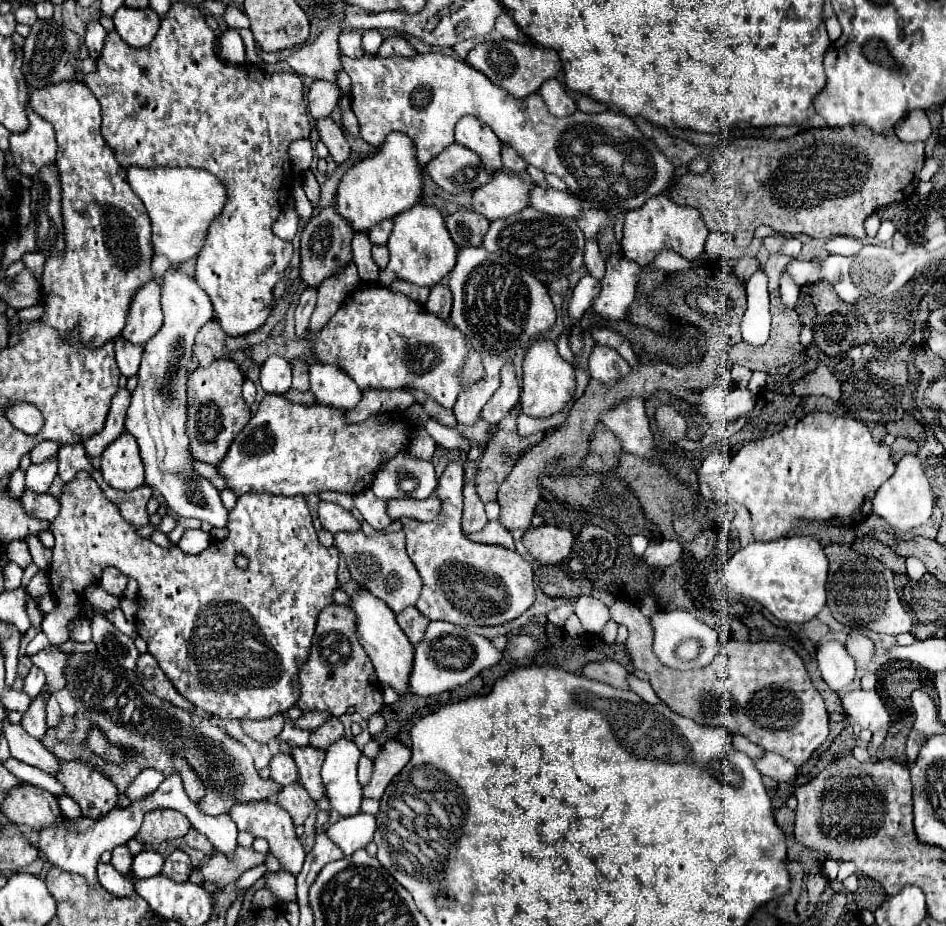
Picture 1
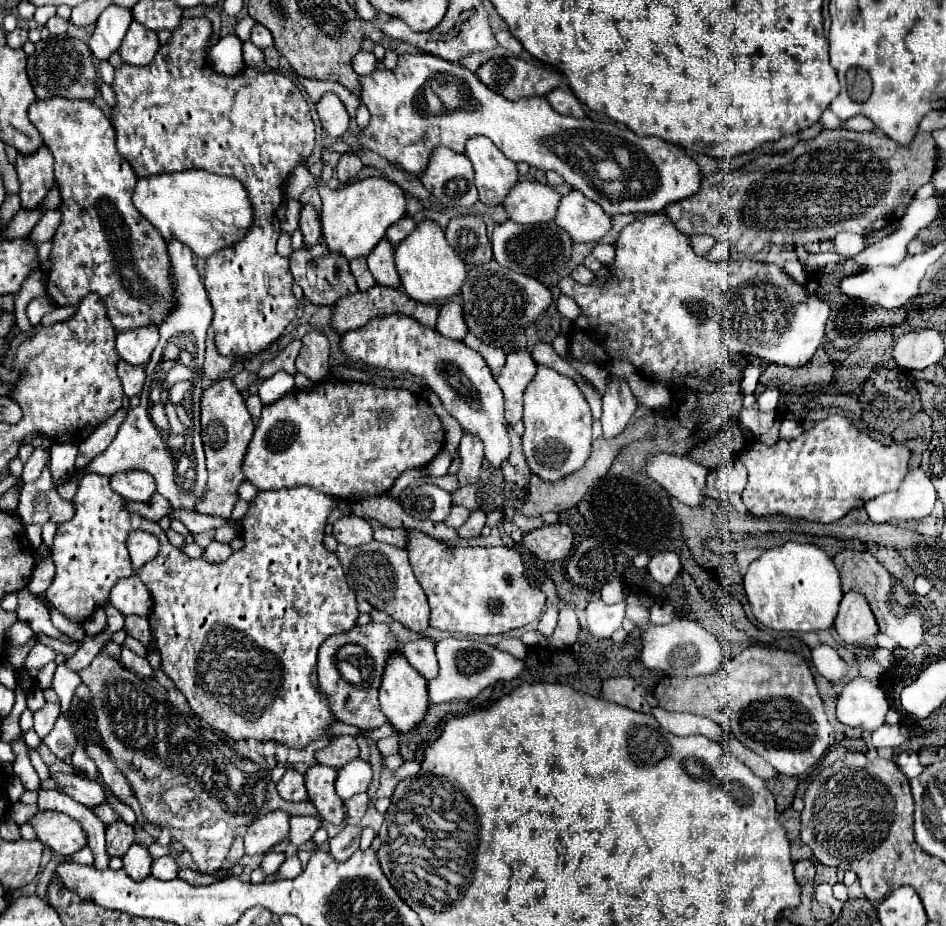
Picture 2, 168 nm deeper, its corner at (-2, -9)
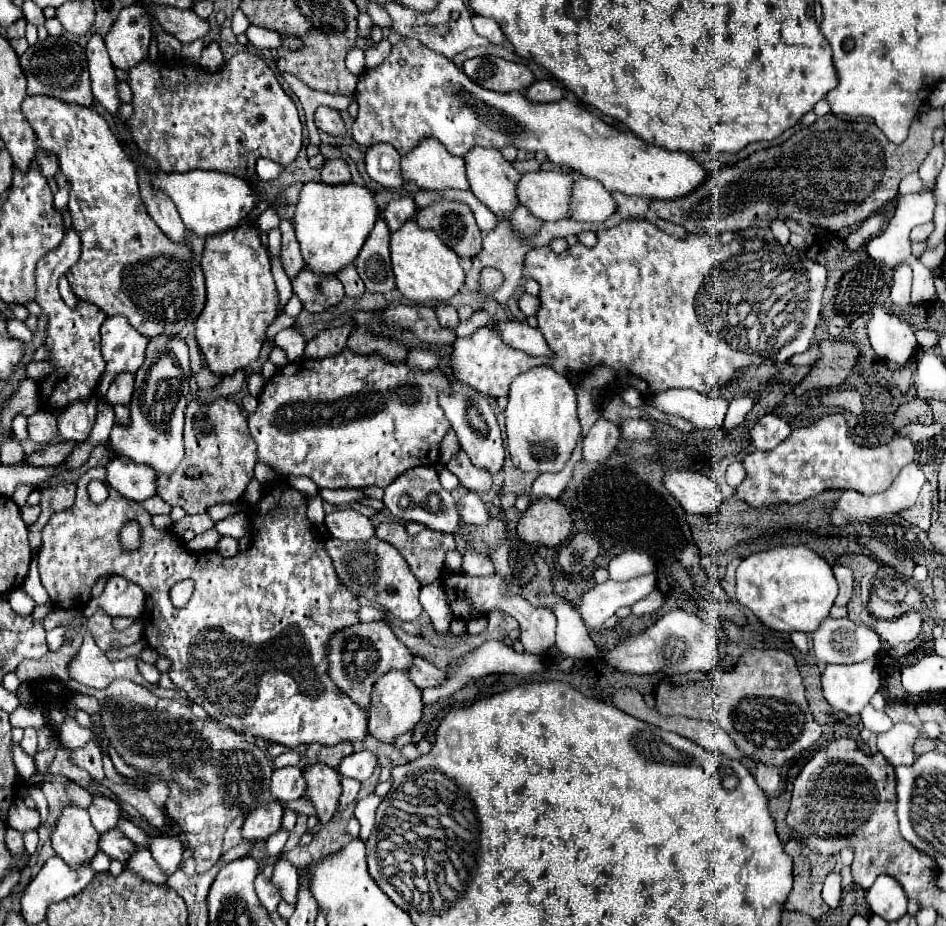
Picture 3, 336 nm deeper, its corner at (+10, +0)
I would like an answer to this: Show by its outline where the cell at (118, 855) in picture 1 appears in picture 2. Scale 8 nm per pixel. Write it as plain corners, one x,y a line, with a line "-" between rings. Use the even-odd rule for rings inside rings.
132,845
126,855
122,857
124,861
124,871
132,877
132,879
144,879
150,875
150,863
152,857
148,853
148,849
144,845

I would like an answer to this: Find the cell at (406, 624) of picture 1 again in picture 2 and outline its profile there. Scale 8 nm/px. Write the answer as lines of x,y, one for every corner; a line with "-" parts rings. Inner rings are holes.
420,633
416,641
408,641
402,645
402,653
410,661
410,665
418,669
426,679
432,679
438,671
434,647
436,647
436,639
428,637
426,633

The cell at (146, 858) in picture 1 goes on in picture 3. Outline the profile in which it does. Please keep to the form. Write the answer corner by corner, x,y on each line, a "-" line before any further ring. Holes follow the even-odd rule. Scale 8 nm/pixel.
154,836
150,842
150,852
154,856
154,860
158,862
160,868
170,876
174,874
174,870
178,870
180,862
182,862
182,852
184,846
178,840
178,836

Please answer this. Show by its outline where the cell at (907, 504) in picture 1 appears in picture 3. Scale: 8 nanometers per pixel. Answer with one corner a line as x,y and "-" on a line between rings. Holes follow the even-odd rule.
912,462
908,466
902,468
902,472
896,476
896,480
892,482
892,486
888,490
884,490
882,494
874,494
874,496
864,496
864,494
858,494
854,490
848,490
844,492
838,500
836,500
836,506
830,514
830,522
832,526
836,528
842,528
842,526
850,526
850,524
862,524
866,520
874,520
874,518
882,518
882,516
888,516
888,514
900,514
902,510
908,510
916,504
916,498
920,494
920,488
922,484
926,482
922,470

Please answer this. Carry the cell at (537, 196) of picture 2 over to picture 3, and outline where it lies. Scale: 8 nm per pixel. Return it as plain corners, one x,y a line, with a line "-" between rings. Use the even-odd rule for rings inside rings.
538,170
522,174
518,200
540,220
562,220
570,214
574,174
566,170

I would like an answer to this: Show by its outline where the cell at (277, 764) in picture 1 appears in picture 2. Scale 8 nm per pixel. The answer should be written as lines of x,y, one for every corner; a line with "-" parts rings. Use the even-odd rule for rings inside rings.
286,769
284,777
276,783
278,793
286,801
306,801
304,777
296,769

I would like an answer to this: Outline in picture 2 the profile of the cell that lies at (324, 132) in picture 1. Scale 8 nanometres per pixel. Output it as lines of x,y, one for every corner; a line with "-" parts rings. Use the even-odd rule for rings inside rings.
342,153
340,159
338,159
338,165
336,165
336,173
338,173
338,179
340,183
346,183
350,181
352,177
356,177
356,173
362,169
362,161
358,155
354,153

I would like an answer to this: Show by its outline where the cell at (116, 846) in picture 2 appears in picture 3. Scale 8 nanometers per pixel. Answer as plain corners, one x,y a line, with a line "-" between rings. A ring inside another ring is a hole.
110,830
106,834
100,836
100,848
102,852
106,852
112,860
120,860
120,862
128,862
130,854
134,852
134,844
120,832
120,830

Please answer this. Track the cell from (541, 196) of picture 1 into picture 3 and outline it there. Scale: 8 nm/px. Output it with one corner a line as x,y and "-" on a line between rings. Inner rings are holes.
578,174
572,192
572,214
570,218
580,222
604,222
616,212
616,202
612,194
592,178

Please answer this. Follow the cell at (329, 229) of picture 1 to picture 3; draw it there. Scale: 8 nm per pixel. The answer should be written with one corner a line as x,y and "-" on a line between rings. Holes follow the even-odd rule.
302,268
292,280
292,288
308,312
326,312
344,298
344,286
336,276
322,278
322,274
314,274
308,268

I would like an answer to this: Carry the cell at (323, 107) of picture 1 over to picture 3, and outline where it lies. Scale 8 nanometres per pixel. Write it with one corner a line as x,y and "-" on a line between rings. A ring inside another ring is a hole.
320,106
316,110
316,126
330,136
344,136
346,134
346,126
344,126
340,114
328,106

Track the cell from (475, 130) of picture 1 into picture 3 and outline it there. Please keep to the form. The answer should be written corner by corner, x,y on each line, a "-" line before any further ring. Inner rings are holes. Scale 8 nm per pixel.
480,146
472,148
464,160
466,160
470,190
474,192
474,196
488,210
492,210
498,218
508,218
514,212
514,208
518,206
516,186
518,186
518,178
522,174
500,154
500,150
494,150
494,148
480,148

